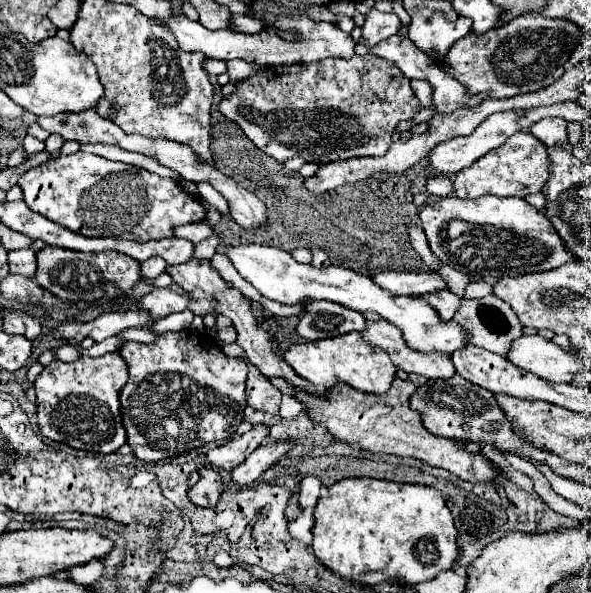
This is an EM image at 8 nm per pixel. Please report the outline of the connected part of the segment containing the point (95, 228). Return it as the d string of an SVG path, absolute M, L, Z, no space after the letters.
M91 153L59 155L29 169L17 181L29 209L85 237L151 241L173 237L173 229L205 219L201 203L183 191L175 179L163 179L141 167L109 161Z

